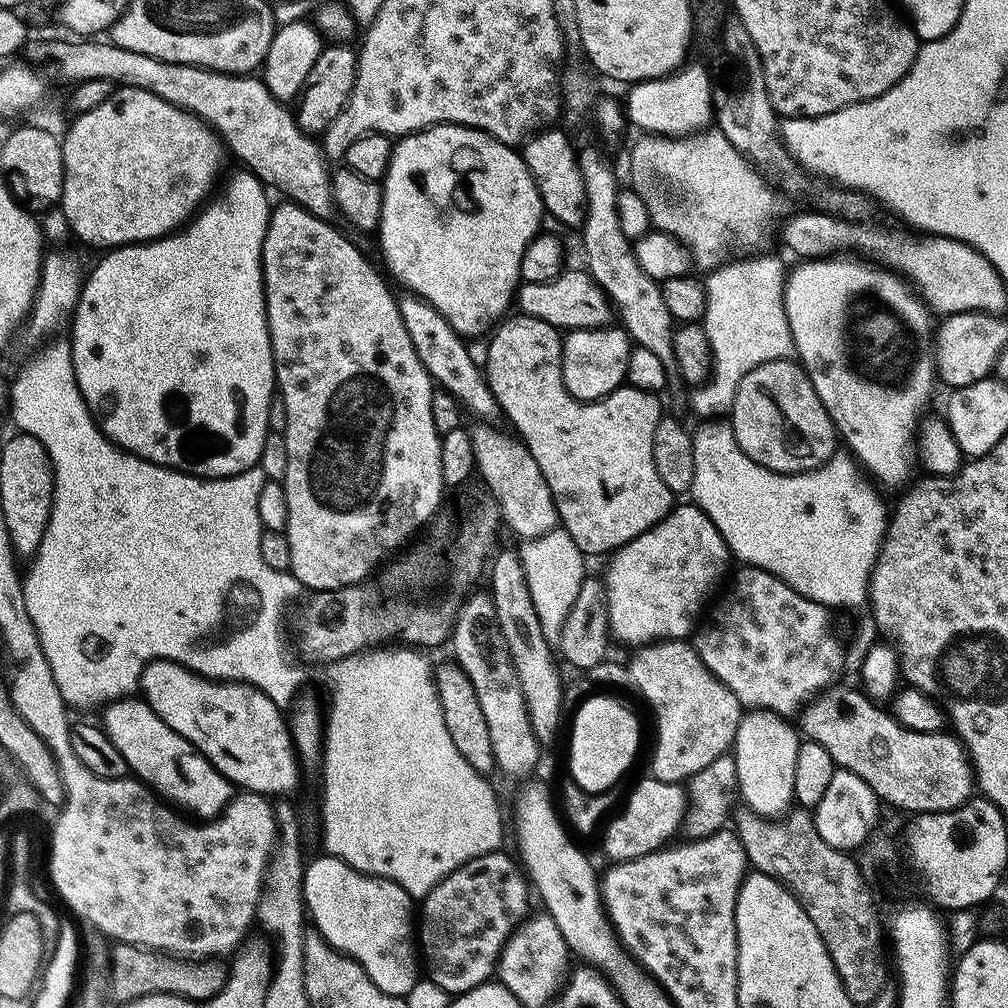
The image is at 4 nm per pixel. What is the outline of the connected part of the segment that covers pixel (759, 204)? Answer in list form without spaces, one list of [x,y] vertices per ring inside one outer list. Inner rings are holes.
[[[701,130],[679,138],[653,134],[640,137],[641,140],[632,148],[631,183],[646,202],[646,210],[650,210],[652,228],[655,231],[665,232],[675,240],[682,241],[692,253],[692,262],[697,269],[715,270],[733,258],[744,258],[763,249],[760,247],[771,238],[776,219],[778,224],[785,215],[785,197],[741,152],[730,146],[730,142],[720,131]]]

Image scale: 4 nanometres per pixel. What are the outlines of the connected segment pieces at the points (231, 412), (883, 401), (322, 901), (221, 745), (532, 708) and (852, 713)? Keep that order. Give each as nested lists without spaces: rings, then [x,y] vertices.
[[[239,170],[228,181],[223,181],[222,187],[197,211],[196,215],[183,225],[179,230],[172,233],[171,236],[161,236],[160,239],[142,244],[125,244],[118,248],[105,251],[104,256],[84,277],[84,285],[80,288],[80,297],[76,303],[76,311],[70,317],[70,339],[72,342],[72,357],[74,358],[74,374],[78,378],[78,390],[82,390],[82,398],[86,402],[86,406],[90,409],[96,418],[97,424],[104,431],[112,443],[124,449],[125,452],[132,453],[133,456],[141,456],[143,460],[148,460],[152,464],[160,464],[163,468],[170,468],[177,472],[187,472],[189,476],[198,476],[210,480],[221,480],[227,476],[237,476],[246,470],[257,467],[261,463],[260,455],[264,452],[264,443],[270,439],[270,431],[268,429],[268,415],[270,414],[271,396],[277,391],[276,387],[276,371],[274,370],[274,362],[272,361],[272,347],[270,346],[270,334],[268,333],[268,311],[264,309],[264,267],[260,265],[262,258],[262,246],[266,238],[266,230],[268,229],[268,220],[272,217],[273,205],[268,204],[269,193],[266,186],[253,172],[247,170]]]
[[[837,254],[818,260],[804,260],[796,269],[789,271],[784,285],[784,313],[788,316],[788,325],[792,331],[792,341],[796,347],[795,355],[805,372],[808,373],[810,382],[832,419],[843,447],[854,457],[861,469],[877,485],[885,484],[888,488],[899,489],[909,483],[908,475],[912,472],[914,464],[914,433],[921,423],[924,411],[932,400],[932,391],[938,388],[936,375],[936,362],[934,359],[934,319],[933,313],[927,304],[910,287],[907,280],[897,273],[856,254]]]
[[[320,854],[317,860],[309,859],[304,870],[304,907],[325,942],[342,954],[354,958],[362,970],[382,990],[391,996],[406,997],[418,979],[418,944],[414,939],[414,897],[398,882],[390,882],[381,876],[371,876],[354,870],[336,856]]]
[[[151,660],[142,670],[138,688],[158,718],[191,742],[237,789],[280,798],[292,794],[288,792],[299,786],[302,765],[296,755],[296,747],[292,745],[285,713],[280,713],[281,705],[277,701],[253,684],[242,684],[239,680],[210,680],[172,660]]]
[[[504,548],[498,552],[490,560],[492,573],[488,576],[487,587],[494,602],[494,614],[502,630],[506,650],[518,674],[518,686],[522,686],[526,710],[530,714],[530,726],[541,745],[548,746],[560,728],[560,707],[564,704],[564,688],[560,685],[560,672],[556,669],[557,661],[554,659],[553,647],[545,639],[538,612],[534,610],[532,587],[528,585],[519,551],[512,549],[511,552],[510,549]]]
[[[833,686],[824,689],[814,700],[808,701],[799,713],[798,728],[807,739],[818,742],[834,758],[837,768],[845,768],[870,786],[874,794],[885,805],[893,804],[901,808],[907,814],[919,814],[921,812],[949,812],[958,806],[962,806],[974,796],[974,773],[972,761],[968,753],[964,751],[963,744],[955,735],[947,731],[939,732],[915,732],[909,728],[903,728],[896,721],[891,711],[884,712],[877,701],[869,698],[859,687],[840,688]]]

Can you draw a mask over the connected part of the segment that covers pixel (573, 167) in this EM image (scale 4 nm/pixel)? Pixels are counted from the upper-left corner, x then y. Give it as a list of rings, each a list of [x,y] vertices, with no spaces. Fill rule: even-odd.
[[[549,126],[528,137],[522,145],[524,161],[534,178],[534,186],[544,204],[545,213],[574,230],[581,227],[587,214],[586,188],[583,185],[577,153],[577,147],[572,146],[571,138],[560,126]]]

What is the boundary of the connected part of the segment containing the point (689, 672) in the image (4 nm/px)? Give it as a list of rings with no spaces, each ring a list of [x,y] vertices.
[[[687,639],[657,640],[633,652],[632,684],[640,687],[656,715],[656,753],[652,756],[651,775],[662,782],[680,784],[735,745],[742,705],[698,658]]]

